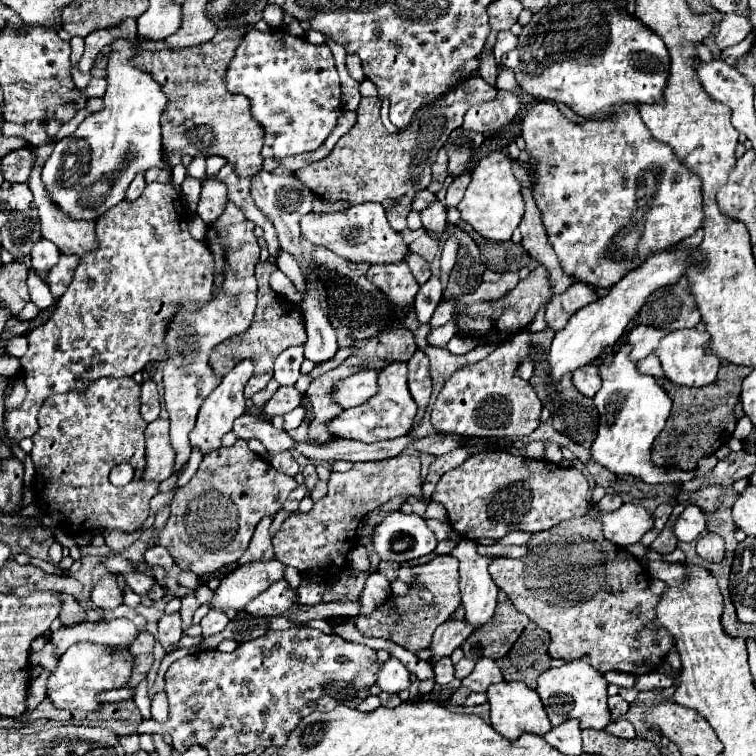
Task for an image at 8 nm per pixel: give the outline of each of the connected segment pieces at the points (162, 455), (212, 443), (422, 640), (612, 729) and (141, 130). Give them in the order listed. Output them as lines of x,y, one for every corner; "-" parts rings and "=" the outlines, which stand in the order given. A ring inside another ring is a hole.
155,419
145,429
145,441
147,441
147,469
143,473
145,479
165,481
173,473
175,451
171,449
167,429
169,429
167,419
=
243,359
241,363
237,363
237,365
223,377
223,381
217,385
217,389
203,401
203,405
201,405
201,409
199,409
199,415
197,415
197,421
195,421
195,427
193,427
193,431
189,433
189,439
191,439
191,445
193,445
193,447
199,447
203,453
211,453
211,451
219,449
221,437
223,437
225,433
229,433
231,427
233,427
233,421
245,413
243,387
247,385
247,381
249,381
251,375
253,375
253,363
=
435,555
429,563
419,565
413,569
415,573
415,585
421,585
433,593
431,603
423,603
417,597
417,591
411,587
407,597
389,597
383,605
379,605
373,613
369,615
359,615
355,617
355,627
365,635
365,637
381,637
395,641
397,645
409,649
409,651
419,651
427,649
433,631
449,619
449,615
461,605
459,597
459,561
455,561
453,555
=
623,719
611,721
611,725
607,725
605,731
611,733
611,735
615,735
615,737
621,737
621,739
635,739
633,725
629,721
623,721
=
135,35
131,37
119,37
115,41
111,41
111,53
107,55
109,63
107,63
107,91
101,97
103,99
103,109
85,117
83,123
79,123
77,131
71,137
63,137
55,143
51,157
47,159
45,167
43,167
43,183
51,195
51,199
73,219
97,219
101,217
107,209
115,207
119,201
123,201
125,197
125,189
127,185
135,179
135,175
159,167
159,169
167,169
165,157
163,157
163,147
161,147
161,113
167,105
167,95
163,93
161,85
153,79
151,73
143,71
141,67
133,65
133,57
141,51
141,45
149,43
147,39
-
95,181
109,181
111,189
109,193
103,197
103,201
99,203
99,207
91,207
83,203
83,191
93,185

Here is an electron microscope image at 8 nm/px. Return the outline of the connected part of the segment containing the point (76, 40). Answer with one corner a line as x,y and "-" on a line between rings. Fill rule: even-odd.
73,37
69,43
71,46
71,64
76,65
84,52
84,39
82,37

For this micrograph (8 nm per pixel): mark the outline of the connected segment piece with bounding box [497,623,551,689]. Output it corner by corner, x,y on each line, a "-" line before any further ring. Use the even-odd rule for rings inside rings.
529,623
523,629
523,633
519,635
519,641
515,641
515,645
511,647
511,651
503,659
497,659
497,665
499,665
501,673
503,673
503,677
507,681
523,681
527,687
535,689
537,687
537,677
543,671
551,669
551,665
549,665
551,657
547,653
547,645
549,645
549,633
539,629
535,623

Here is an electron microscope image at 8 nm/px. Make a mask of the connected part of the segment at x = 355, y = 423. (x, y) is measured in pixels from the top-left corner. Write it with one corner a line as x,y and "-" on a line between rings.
391,363
379,375
379,391
363,405
345,409
339,417
335,417
335,421
329,423
329,429
331,433
335,433
335,437
375,443
381,439
395,439
395,437
407,435
411,431
415,413
417,413
417,405
407,389
407,365

